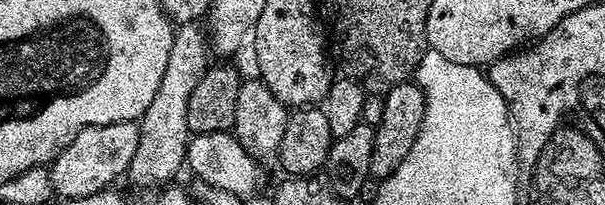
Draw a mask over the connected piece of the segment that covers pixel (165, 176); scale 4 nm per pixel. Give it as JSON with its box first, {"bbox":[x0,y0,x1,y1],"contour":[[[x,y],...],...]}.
{"bbox":[127,24,210,189],"contour":[[[199,24],[181,25],[173,32],[170,60],[166,63],[166,72],[162,75],[162,83],[154,95],[150,107],[146,107],[138,124],[140,139],[138,151],[134,151],[134,159],[130,159],[127,180],[148,189],[151,185],[164,187],[185,168],[188,160],[188,142],[190,134],[186,123],[186,106],[190,104],[190,94],[198,87],[198,79],[202,79],[205,69],[209,68],[210,42],[205,30]]]}

